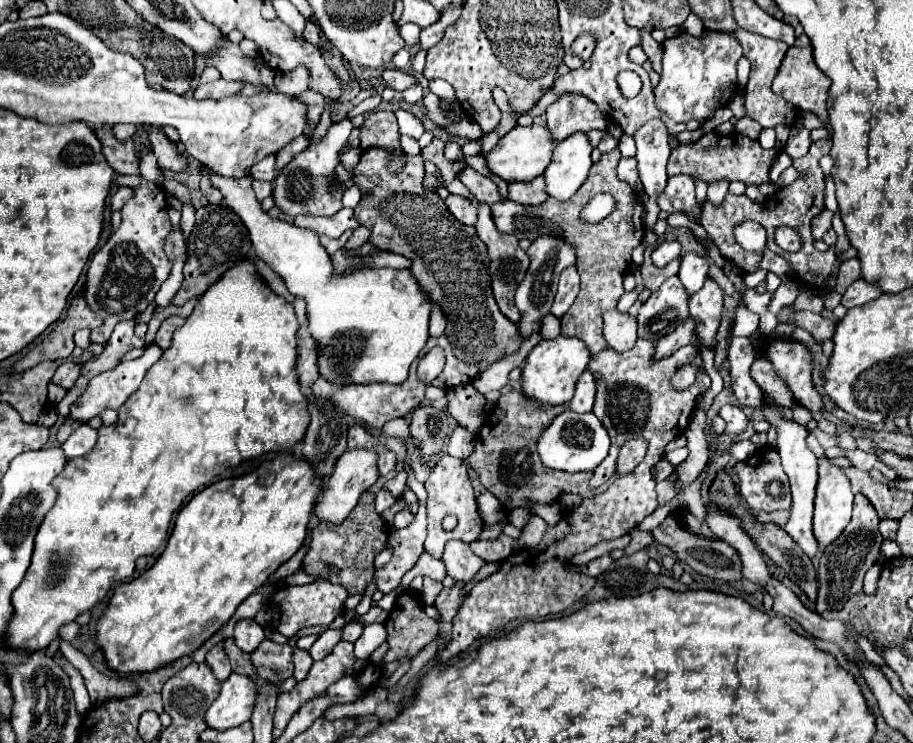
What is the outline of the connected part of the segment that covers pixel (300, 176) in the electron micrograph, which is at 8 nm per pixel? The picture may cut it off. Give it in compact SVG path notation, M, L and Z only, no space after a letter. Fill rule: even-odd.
M341 120L329 128L329 132L321 138L313 138L313 130L307 134L309 146L299 152L287 164L287 168L279 170L277 178L273 180L273 202L275 206L281 208L281 212L289 216L299 216L299 214L309 214L309 216L335 216L343 208L341 196L343 196L343 186L337 178L337 164L339 164L339 152L343 150L353 126L349 120Z

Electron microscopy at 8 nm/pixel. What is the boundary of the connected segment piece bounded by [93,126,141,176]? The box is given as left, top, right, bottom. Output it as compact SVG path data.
M99 126L93 130L95 130L95 136L99 138L99 142L103 144L103 154L107 156L107 162L111 164L111 168L115 172L127 174L127 176L141 176L133 138L127 138L125 142L121 142L113 136L111 128Z

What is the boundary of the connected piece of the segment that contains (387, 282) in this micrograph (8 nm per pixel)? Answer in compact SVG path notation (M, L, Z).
M211 172L211 182L249 228L255 254L285 280L291 294L305 298L309 332L319 344L319 372L335 384L401 384L429 338L431 304L415 276L409 270L363 268L335 278L319 236L311 230L271 220L251 190L251 178L235 180Z

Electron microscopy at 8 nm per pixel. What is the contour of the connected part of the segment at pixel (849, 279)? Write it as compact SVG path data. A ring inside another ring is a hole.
M845 260L841 262L839 266L839 272L837 272L837 286L835 286L835 292L843 294L847 290L849 284L853 284L855 280L861 278L861 266L859 266L859 260Z

